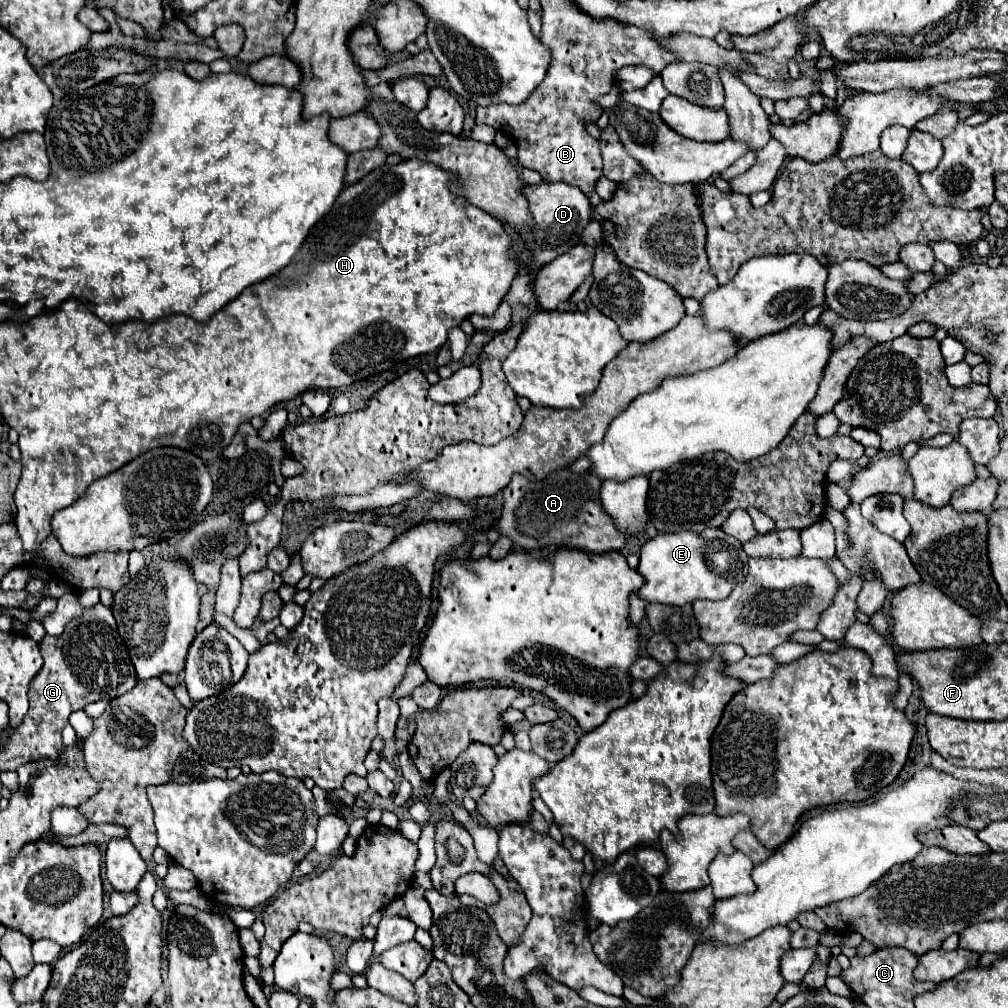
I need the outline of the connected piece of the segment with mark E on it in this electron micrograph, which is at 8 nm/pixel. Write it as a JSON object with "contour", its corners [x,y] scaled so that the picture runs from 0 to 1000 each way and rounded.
{"contour":[[[702,525],[702,529],[661,529],[639,539],[633,566],[637,568],[641,580],[635,582],[633,592],[645,598],[673,602],[690,594],[718,594],[730,578],[734,578],[734,564],[730,564],[730,568],[722,568],[722,572],[714,572],[714,568],[706,568],[706,564],[702,564],[702,557],[698,557],[698,545],[702,545],[706,537],[718,537],[718,533],[722,531],[716,529],[716,525]]]}

